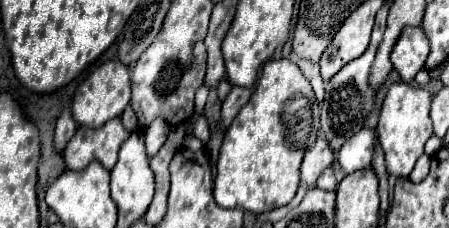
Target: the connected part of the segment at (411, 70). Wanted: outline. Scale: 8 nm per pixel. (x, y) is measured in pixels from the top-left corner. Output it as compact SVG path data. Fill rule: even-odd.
M417 26L403 30L401 38L397 40L391 52L391 62L405 82L413 82L415 74L425 66L427 56L429 56L429 40L423 28Z

